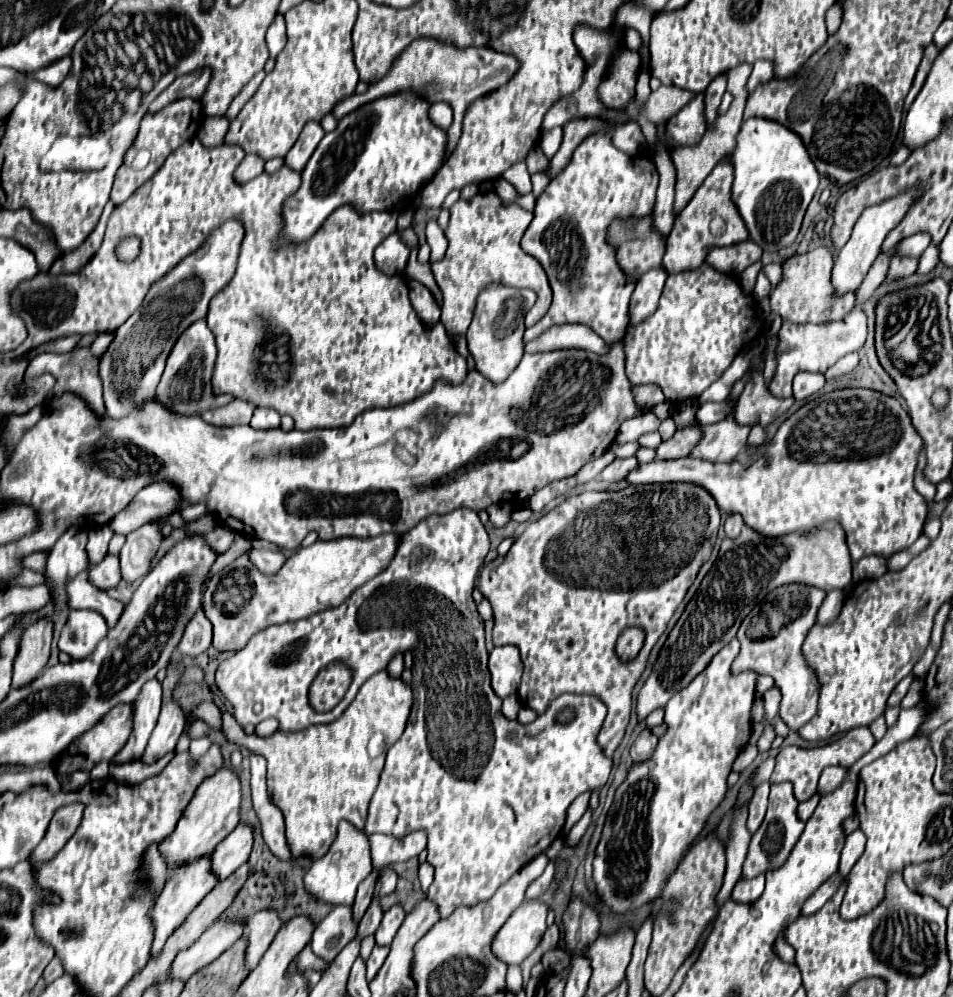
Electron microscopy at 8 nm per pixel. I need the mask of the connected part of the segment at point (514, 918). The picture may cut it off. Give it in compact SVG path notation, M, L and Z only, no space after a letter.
M532 900L520 904L494 936L494 956L508 962L508 966L518 966L540 944L546 932L546 914L548 906L544 902Z

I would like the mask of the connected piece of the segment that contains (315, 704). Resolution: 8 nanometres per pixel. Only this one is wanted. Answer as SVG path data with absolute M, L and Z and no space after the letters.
M334 662L334 666L326 666L326 670L318 672L310 686L310 706L318 712L332 710L342 694L346 694L350 686L350 670L342 666L342 662Z

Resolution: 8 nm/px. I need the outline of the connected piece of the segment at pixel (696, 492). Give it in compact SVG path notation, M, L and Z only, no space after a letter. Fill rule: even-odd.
M638 484L618 492L584 492L534 520L506 556L484 564L478 574L478 590L494 610L494 646L514 644L522 654L524 676L518 688L522 704L536 712L546 712L550 702L562 694L590 694L600 698L608 708L600 730L600 748L612 758L630 718L634 684L700 566L710 558L718 526L720 510L714 498L696 484ZM630 626L642 628L646 642L638 658L622 662L622 658L616 658L614 646L618 634Z

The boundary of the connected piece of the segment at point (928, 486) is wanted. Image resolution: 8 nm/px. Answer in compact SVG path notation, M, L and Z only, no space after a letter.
M918 470L916 472L916 480L914 480L914 484L916 484L916 488L918 488L918 492L928 500L928 502L934 502L934 496L936 496L936 486L932 484L932 482L928 482L924 476L922 476L922 472Z

